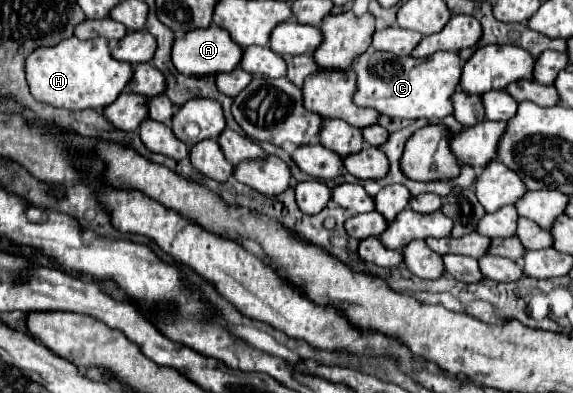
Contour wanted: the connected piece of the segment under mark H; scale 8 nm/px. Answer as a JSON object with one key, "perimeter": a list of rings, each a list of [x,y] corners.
{"perimeter":[[[72,36],[54,46],[38,46],[34,52],[26,56],[24,70],[30,92],[36,100],[66,110],[100,110],[112,104],[124,90],[132,74],[132,64],[114,60],[110,56],[106,38],[80,40]]]}

